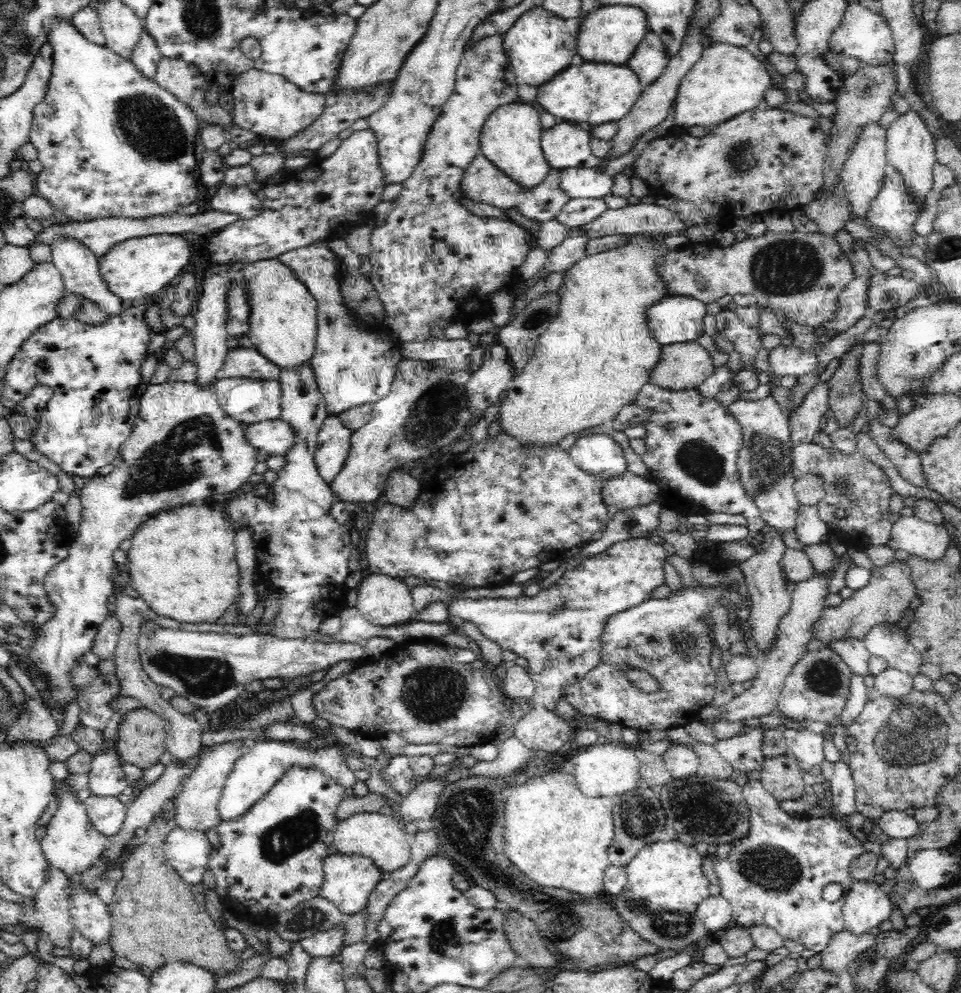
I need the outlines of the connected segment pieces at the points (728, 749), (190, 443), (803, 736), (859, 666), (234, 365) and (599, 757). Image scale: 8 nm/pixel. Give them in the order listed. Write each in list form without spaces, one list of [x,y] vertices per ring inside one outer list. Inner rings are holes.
[[[762,725],[746,726],[742,734],[736,734],[728,740],[718,740],[714,747],[732,765],[733,770],[745,773],[760,770],[766,759],[762,752],[764,731],[765,727]]]
[[[166,381],[162,385],[148,384],[148,389],[139,399],[140,411],[136,413],[134,429],[120,447],[124,464],[107,476],[96,475],[87,480],[79,494],[82,506],[80,529],[68,548],[68,558],[52,568],[43,580],[50,606],[56,612],[52,618],[48,618],[48,622],[37,626],[39,631],[33,647],[31,651],[25,652],[25,656],[34,664],[40,679],[41,676],[46,678],[48,689],[44,692],[50,692],[48,701],[52,705],[51,710],[63,711],[74,700],[76,695],[70,683],[70,672],[75,664],[80,663],[82,655],[91,650],[100,624],[109,614],[107,600],[113,594],[114,550],[123,541],[130,540],[144,520],[148,520],[154,513],[182,504],[197,504],[214,494],[247,489],[248,480],[255,474],[259,450],[246,441],[244,426],[224,413],[213,385],[182,384],[180,381]],[[200,476],[210,476],[210,482],[194,482]]]
[[[783,728],[784,738],[788,748],[792,750],[794,758],[808,764],[808,766],[820,766],[824,762],[824,737],[804,729],[796,731],[794,729]]]
[[[838,638],[832,642],[826,642],[826,647],[832,648],[836,655],[846,663],[853,674],[865,677],[871,674],[868,666],[871,654],[866,650],[864,641],[856,638]]]
[[[238,346],[228,352],[224,364],[216,373],[216,380],[230,377],[251,378],[257,381],[278,379],[280,370],[281,368],[264,358],[256,349]]]
[[[608,742],[598,746],[588,746],[586,751],[574,755],[566,760],[560,768],[571,774],[580,786],[580,790],[590,798],[600,796],[618,796],[628,790],[634,790],[641,776],[639,774],[640,761],[637,759],[636,749],[623,743]]]

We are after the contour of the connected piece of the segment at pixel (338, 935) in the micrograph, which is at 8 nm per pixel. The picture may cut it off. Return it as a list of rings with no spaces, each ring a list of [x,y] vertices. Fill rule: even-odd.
[[[347,920],[334,926],[332,930],[322,930],[312,937],[300,940],[300,945],[304,951],[312,958],[314,957],[337,957],[343,944],[344,934],[346,934],[345,924]]]

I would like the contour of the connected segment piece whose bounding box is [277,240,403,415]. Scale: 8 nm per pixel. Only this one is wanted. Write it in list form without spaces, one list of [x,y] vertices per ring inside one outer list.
[[[328,241],[282,253],[277,259],[292,269],[295,277],[302,281],[316,299],[318,326],[316,350],[309,360],[318,389],[324,395],[327,412],[335,415],[364,404],[374,405],[385,398],[391,390],[396,366],[403,356],[401,345],[384,333],[381,327],[368,329],[356,321],[356,315],[346,307],[338,277],[340,258],[327,246]]]

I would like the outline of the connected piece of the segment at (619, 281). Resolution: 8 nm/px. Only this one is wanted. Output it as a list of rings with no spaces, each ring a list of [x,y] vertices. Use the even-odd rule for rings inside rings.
[[[636,234],[635,240],[632,243],[596,254],[586,255],[584,258],[578,260],[578,262],[575,262],[574,266],[565,272],[558,288],[558,293],[560,293],[560,314],[540,334],[530,362],[526,364],[524,370],[519,375],[516,375],[512,379],[512,382],[507,386],[502,400],[498,404],[500,407],[499,420],[502,433],[520,441],[520,443],[524,444],[524,447],[527,445],[532,445],[532,447],[535,445],[536,447],[557,446],[566,436],[570,436],[570,434],[600,426],[607,421],[615,422],[620,410],[624,406],[636,401],[642,386],[649,383],[649,376],[653,366],[656,366],[661,358],[662,346],[656,342],[655,337],[651,335],[650,329],[647,327],[646,310],[650,308],[651,304],[658,302],[661,298],[668,295],[666,283],[663,281],[663,278],[659,277],[655,263],[658,261],[658,258],[668,254],[668,251],[672,251],[662,246],[665,236],[666,234]]]

